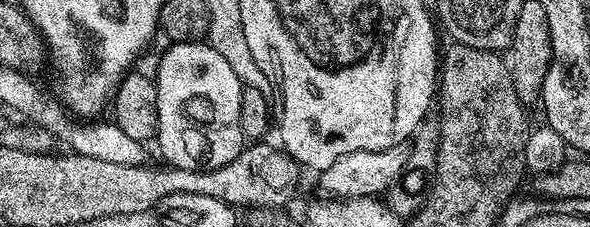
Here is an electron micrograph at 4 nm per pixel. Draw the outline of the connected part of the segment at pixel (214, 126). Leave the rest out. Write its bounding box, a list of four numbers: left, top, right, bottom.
[154,42,245,172]

